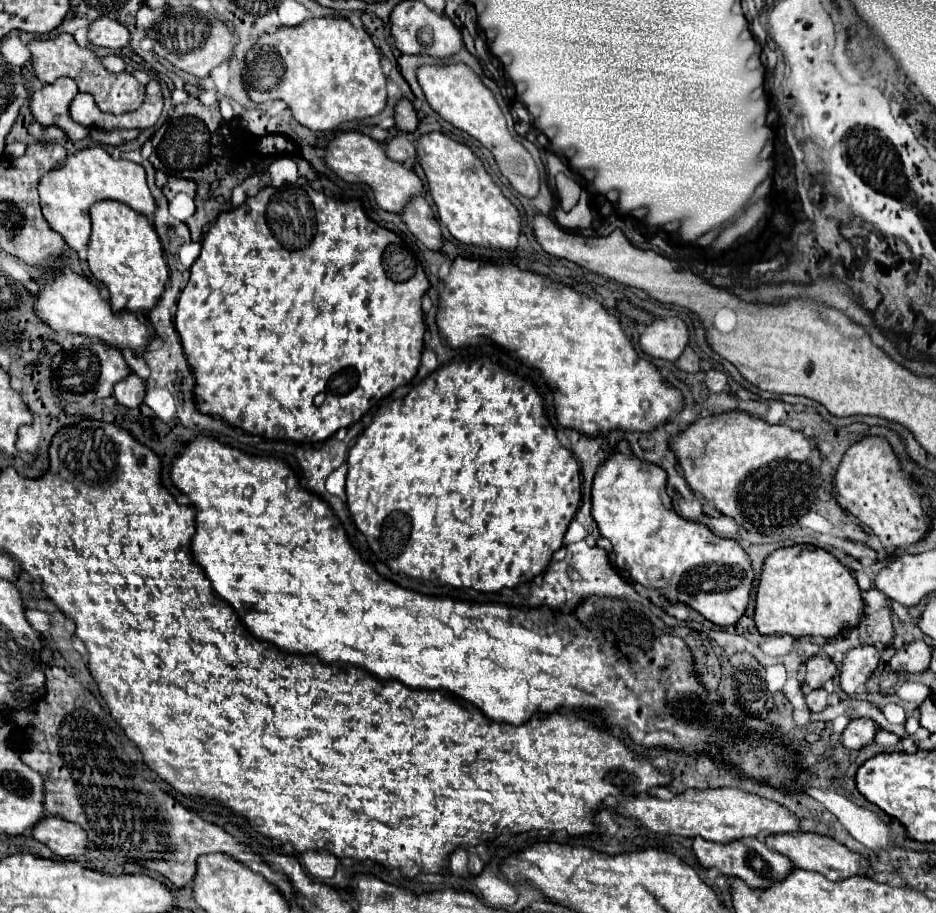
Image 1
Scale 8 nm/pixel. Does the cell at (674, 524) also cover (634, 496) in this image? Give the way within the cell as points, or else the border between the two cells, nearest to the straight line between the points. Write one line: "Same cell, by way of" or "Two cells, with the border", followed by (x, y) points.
Same cell, by way of (657, 502)

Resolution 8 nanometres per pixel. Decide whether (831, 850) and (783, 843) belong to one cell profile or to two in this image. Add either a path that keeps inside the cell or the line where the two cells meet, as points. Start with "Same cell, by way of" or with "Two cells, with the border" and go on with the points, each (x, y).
Same cell, by way of (826, 844), (806, 847)

